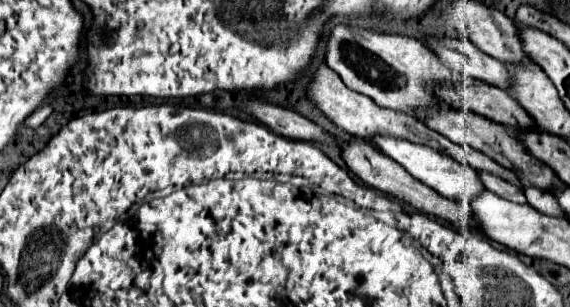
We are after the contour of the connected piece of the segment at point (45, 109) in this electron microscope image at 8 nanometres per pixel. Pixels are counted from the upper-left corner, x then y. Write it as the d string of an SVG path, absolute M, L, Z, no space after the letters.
M41 106L39 110L35 110L29 118L27 118L27 122L25 122L25 126L29 126L29 128L37 128L37 126L41 126L45 120L47 120L47 116L51 114L51 106Z

